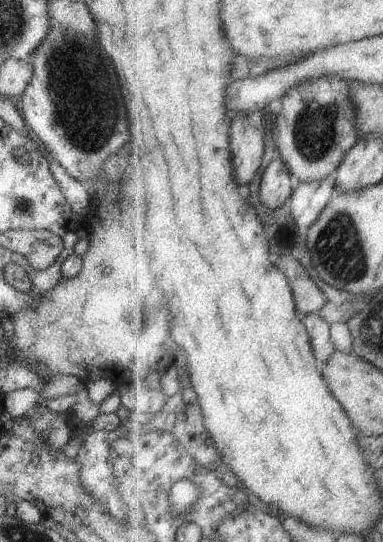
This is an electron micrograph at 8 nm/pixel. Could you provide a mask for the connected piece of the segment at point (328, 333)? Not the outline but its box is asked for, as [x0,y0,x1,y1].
[303,313,338,365]

